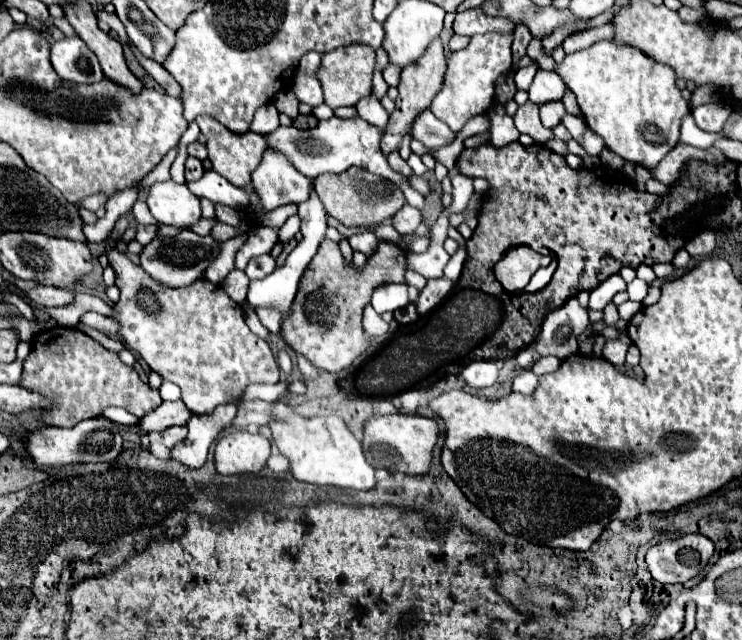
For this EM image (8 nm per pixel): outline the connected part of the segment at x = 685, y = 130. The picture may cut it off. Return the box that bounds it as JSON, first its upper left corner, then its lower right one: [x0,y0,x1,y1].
[679,116,721,150]

